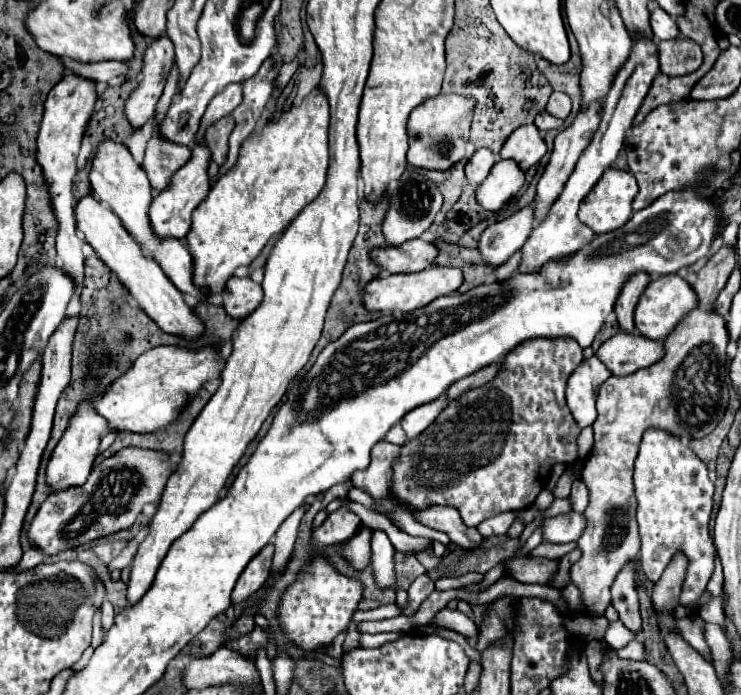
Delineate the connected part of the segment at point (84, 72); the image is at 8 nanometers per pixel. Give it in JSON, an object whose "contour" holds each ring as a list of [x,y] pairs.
{"contour":[[[64,60],[62,64],[64,64],[66,72],[78,74],[78,76],[92,80],[92,82],[108,82],[110,78],[122,76],[128,70],[126,62],[88,62],[88,64],[82,64],[76,60],[68,60],[68,62]]]}

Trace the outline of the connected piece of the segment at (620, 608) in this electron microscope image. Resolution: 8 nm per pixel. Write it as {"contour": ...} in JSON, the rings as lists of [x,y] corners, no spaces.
{"contour":[[[626,564],[612,586],[612,606],[616,608],[620,622],[634,634],[642,632],[642,620],[638,610],[638,590],[634,582],[634,564]]]}

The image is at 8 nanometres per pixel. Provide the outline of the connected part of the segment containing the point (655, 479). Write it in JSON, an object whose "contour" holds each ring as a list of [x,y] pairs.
{"contour":[[[650,428],[642,438],[640,452],[636,458],[634,488],[638,500],[638,526],[642,538],[642,570],[650,582],[658,582],[674,554],[682,552],[688,558],[688,568],[678,604],[692,610],[692,616],[696,616],[696,604],[714,572],[716,556],[714,542],[708,530],[714,506],[714,484],[710,480],[708,468],[686,444],[680,442],[680,438],[674,438],[664,430]]]}

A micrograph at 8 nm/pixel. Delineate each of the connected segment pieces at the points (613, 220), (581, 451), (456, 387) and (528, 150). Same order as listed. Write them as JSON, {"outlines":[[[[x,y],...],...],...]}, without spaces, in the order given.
{"outlines":[[[[608,168],[602,174],[602,178],[598,180],[596,188],[590,190],[590,194],[582,200],[582,206],[580,206],[578,216],[596,234],[612,232],[612,230],[620,228],[620,226],[624,226],[626,220],[630,218],[630,214],[632,214],[632,200],[634,200],[636,194],[638,194],[638,184],[636,184],[636,178],[630,172]]],[[[588,426],[588,428],[584,428],[584,430],[580,432],[580,436],[576,438],[576,444],[578,444],[578,458],[580,458],[580,460],[584,460],[584,458],[588,456],[588,452],[590,452],[592,444],[594,444],[592,428],[590,428],[590,426]]],[[[498,360],[498,362],[494,362],[494,364],[486,366],[486,368],[482,368],[482,370],[474,372],[474,374],[470,374],[470,376],[466,376],[466,378],[462,378],[462,380],[454,382],[454,384],[450,386],[450,392],[448,392],[448,394],[450,394],[450,400],[452,400],[452,398],[456,398],[458,394],[466,392],[466,390],[478,388],[478,386],[482,386],[482,384],[490,382],[490,380],[492,380],[492,378],[494,378],[494,376],[500,372],[502,362],[504,362],[504,360]]],[[[534,124],[518,126],[518,130],[514,130],[510,138],[506,138],[500,150],[502,158],[516,160],[522,170],[532,168],[536,162],[540,162],[544,154],[546,154],[546,142]]]]}

